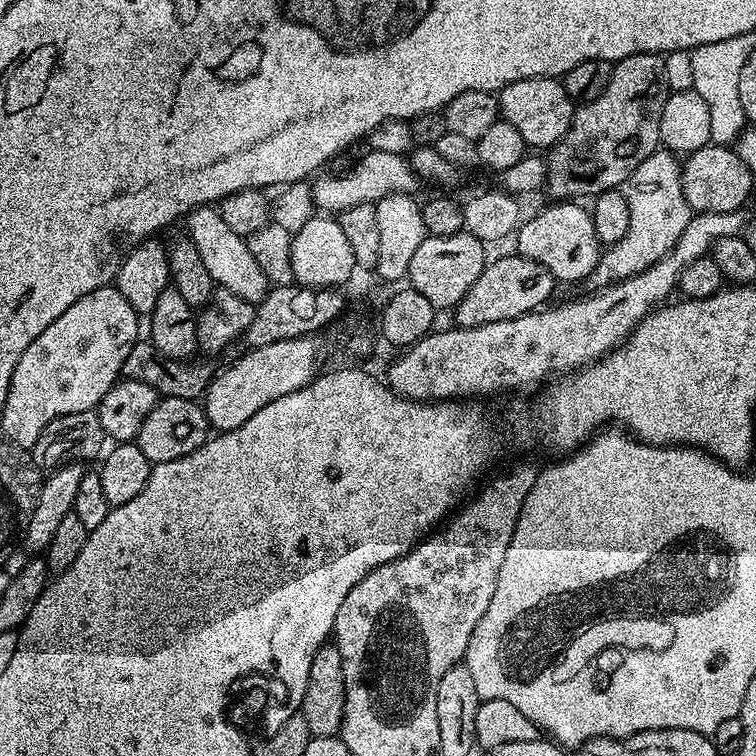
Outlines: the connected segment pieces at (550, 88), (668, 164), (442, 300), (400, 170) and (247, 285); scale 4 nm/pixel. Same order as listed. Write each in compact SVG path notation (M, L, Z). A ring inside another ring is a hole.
M532 76L529 80L515 80L510 82L498 93L500 116L518 134L522 134L525 145L532 150L547 150L570 130L574 102L566 94L563 83L551 76ZM541 148L541 149L540 149Z
M658 150L630 174L626 195L630 206L630 230L616 244L609 244L601 251L600 261L586 281L589 289L604 288L619 280L642 274L658 262L682 238L686 226L693 218L692 207L686 202L684 183L680 177L682 164L673 153Z
M463 231L449 236L425 235L422 246L414 253L408 267L407 283L418 294L422 294L437 310L455 309L457 302L464 297L466 290L478 282L486 263L486 245L469 232Z
M371 150L365 153L349 172L344 172L341 176L321 175L321 180L311 185L312 203L321 213L339 214L350 210L350 206L375 205L390 194L412 194L417 191L415 188L416 184L418 185L418 177L406 163L404 156Z
M212 206L195 208L193 212L188 213L186 223L186 235L194 242L206 270L210 270L213 285L250 302L253 306L259 305L270 285L266 274L262 274L258 262L254 262L254 254L250 254L247 239L234 234L234 230L230 230L230 226L222 222L220 211Z

